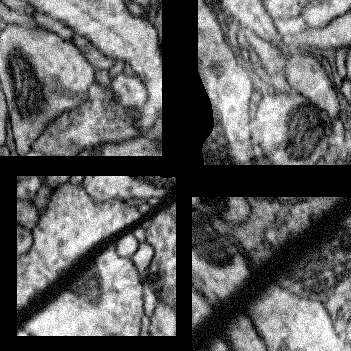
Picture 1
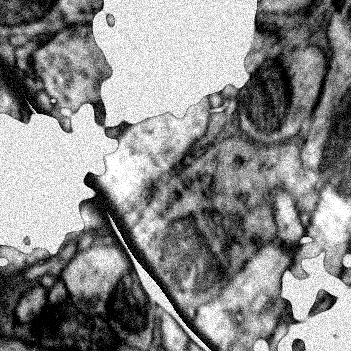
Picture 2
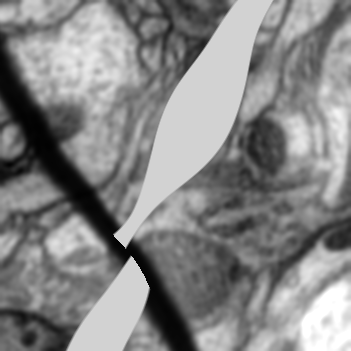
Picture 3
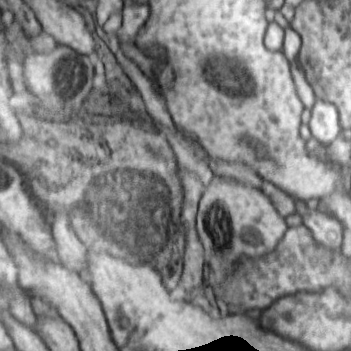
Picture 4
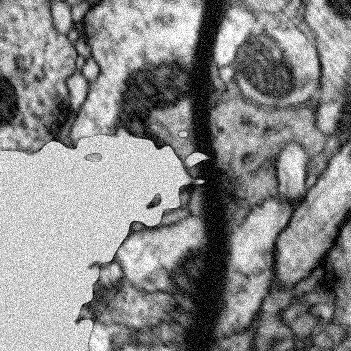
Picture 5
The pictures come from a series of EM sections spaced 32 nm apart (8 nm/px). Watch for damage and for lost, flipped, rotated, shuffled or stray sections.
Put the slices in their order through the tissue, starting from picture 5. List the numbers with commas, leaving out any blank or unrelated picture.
5, 2, 1, 3, 4

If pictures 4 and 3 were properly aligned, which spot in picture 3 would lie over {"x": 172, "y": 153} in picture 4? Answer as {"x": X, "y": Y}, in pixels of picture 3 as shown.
{"x": 121, "y": 206}

